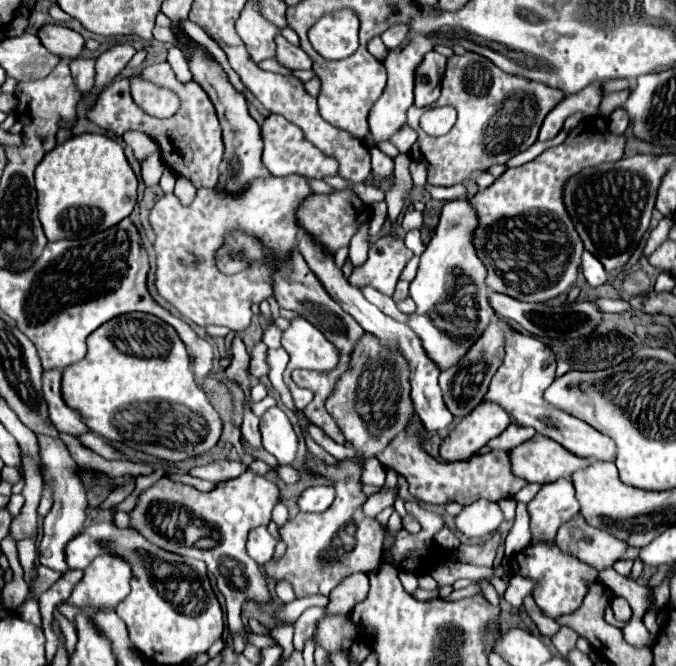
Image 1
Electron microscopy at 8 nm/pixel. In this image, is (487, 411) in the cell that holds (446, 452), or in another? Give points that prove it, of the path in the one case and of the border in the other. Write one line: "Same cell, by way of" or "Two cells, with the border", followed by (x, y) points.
Same cell, by way of (458, 444)

